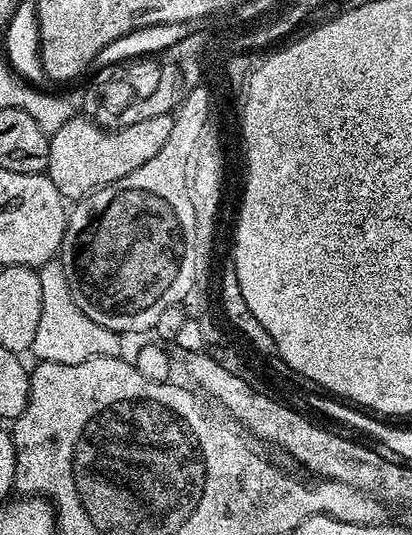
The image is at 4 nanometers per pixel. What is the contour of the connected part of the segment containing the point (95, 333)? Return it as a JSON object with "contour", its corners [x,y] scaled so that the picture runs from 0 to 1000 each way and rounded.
{"contour":[[[167,527],[100,531],[100,553],[97,604],[90,606],[90,622],[75,652],[78,664],[85,662],[92,675],[192,680],[231,669],[284,669],[301,660],[296,626],[206,591],[175,559]]]}

